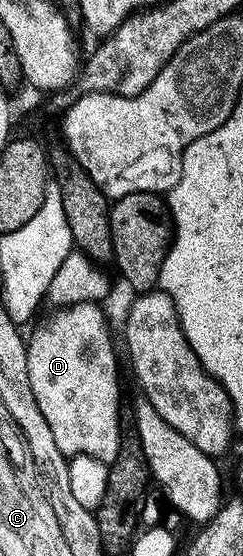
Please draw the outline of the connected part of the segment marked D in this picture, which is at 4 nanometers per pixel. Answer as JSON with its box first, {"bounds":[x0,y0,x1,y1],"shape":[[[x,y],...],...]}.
{"bounds":[27,302,123,464],"shape":[[[87,302],[54,310],[52,312],[54,315],[33,336],[28,336],[27,373],[30,375],[30,389],[34,394],[34,399],[38,402],[44,420],[51,425],[52,436],[55,437],[55,442],[63,454],[68,457],[86,455],[111,464],[119,453],[119,445],[123,438],[123,430],[121,431],[121,383],[117,380],[117,355],[113,352],[113,339],[109,336],[109,327],[105,324],[105,315],[100,309],[101,307],[96,302]]]}

